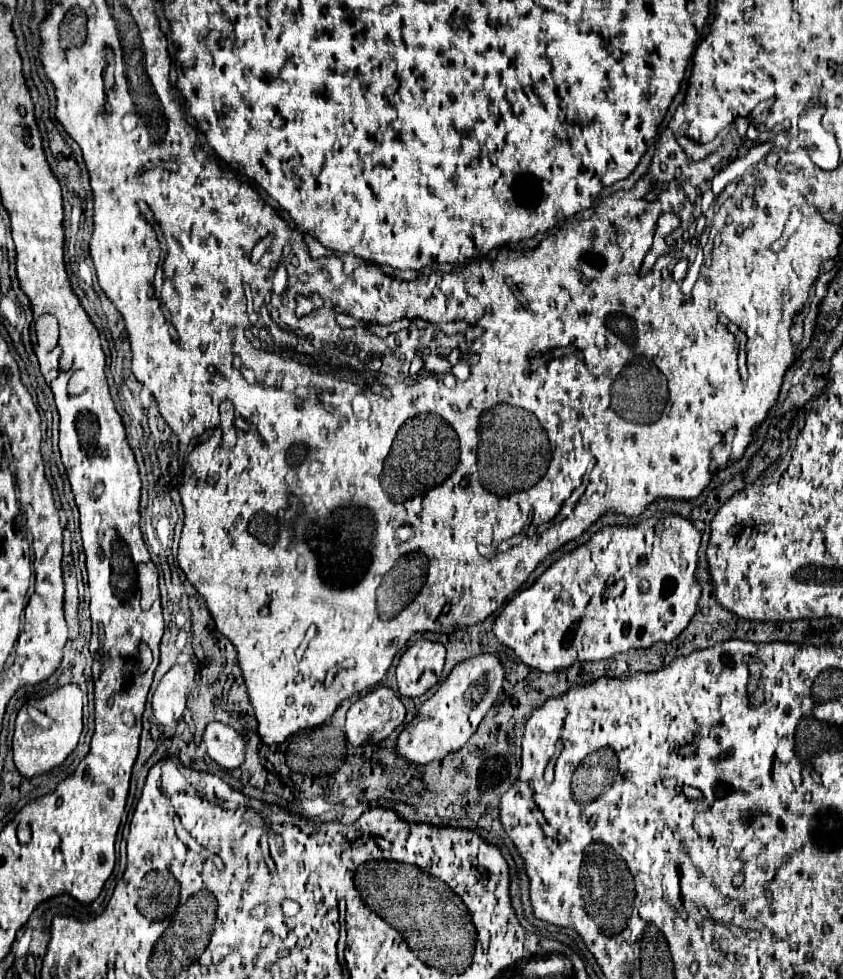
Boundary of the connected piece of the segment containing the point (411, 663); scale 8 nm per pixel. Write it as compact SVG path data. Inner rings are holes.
M417 640L407 648L397 666L397 690L401 696L417 698L433 688L443 674L445 646L431 640Z

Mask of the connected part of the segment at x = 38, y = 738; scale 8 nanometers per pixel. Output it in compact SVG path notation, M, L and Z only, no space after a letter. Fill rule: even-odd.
M67 684L59 690L55 690L53 694L41 698L35 702L35 708L39 708L41 712L47 712L49 718L53 720L49 730L43 730L39 724L35 724L29 714L27 714L29 704L25 704L19 714L17 714L17 722L15 722L15 734L13 734L13 754L15 754L15 766L19 770L21 776L25 778L33 778L39 774L49 772L51 768L59 766L77 746L81 730L83 730L83 722L81 722L81 708L83 708L83 696L81 696L81 688L77 684Z

